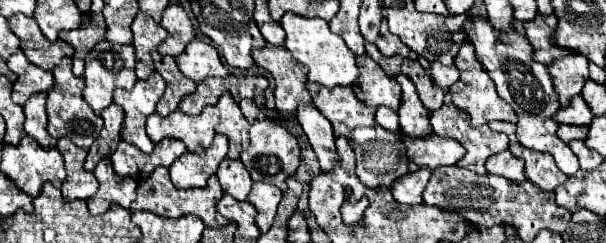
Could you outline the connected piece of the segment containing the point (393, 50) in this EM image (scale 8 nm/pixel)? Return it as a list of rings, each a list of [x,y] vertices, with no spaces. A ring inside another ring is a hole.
[[[382,21],[382,27],[380,27],[380,39],[378,39],[378,49],[382,51],[382,55],[402,55],[402,57],[410,57],[410,49],[402,43],[402,39],[398,39],[396,35],[392,35],[388,31],[388,25],[386,21]]]

